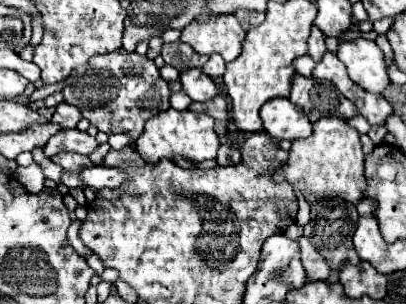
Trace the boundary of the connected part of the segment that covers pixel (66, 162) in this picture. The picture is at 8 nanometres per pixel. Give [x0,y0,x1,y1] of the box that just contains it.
[52,151,92,173]

